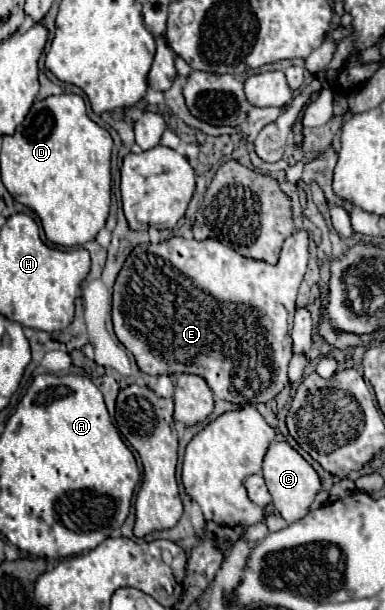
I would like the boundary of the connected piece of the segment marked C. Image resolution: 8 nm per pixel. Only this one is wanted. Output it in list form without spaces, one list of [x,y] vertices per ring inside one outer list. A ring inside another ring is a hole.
[[[276,441],[268,447],[266,457],[264,457],[264,465],[262,465],[262,475],[266,479],[266,487],[272,495],[274,507],[280,511],[282,519],[286,519],[288,523],[300,521],[308,513],[310,503],[314,501],[316,493],[320,491],[318,473],[312,469],[312,465],[296,449],[290,447],[288,441]]]

